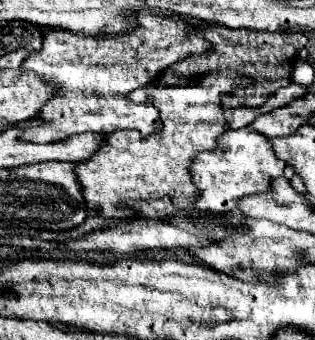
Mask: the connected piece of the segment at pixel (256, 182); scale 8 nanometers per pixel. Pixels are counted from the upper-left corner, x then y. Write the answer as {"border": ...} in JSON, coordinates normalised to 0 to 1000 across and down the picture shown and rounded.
{"border":[[[790,371],[759,382],[721,382],[689,406],[689,429],[676,441],[625,453],[600,488],[600,512],[625,559],[613,600],[632,618],[740,624],[752,618],[752,588],[765,576],[854,559],[854,529],[867,518],[892,518],[898,500],[905,476],[873,459],[854,406],[835,406]]]}

